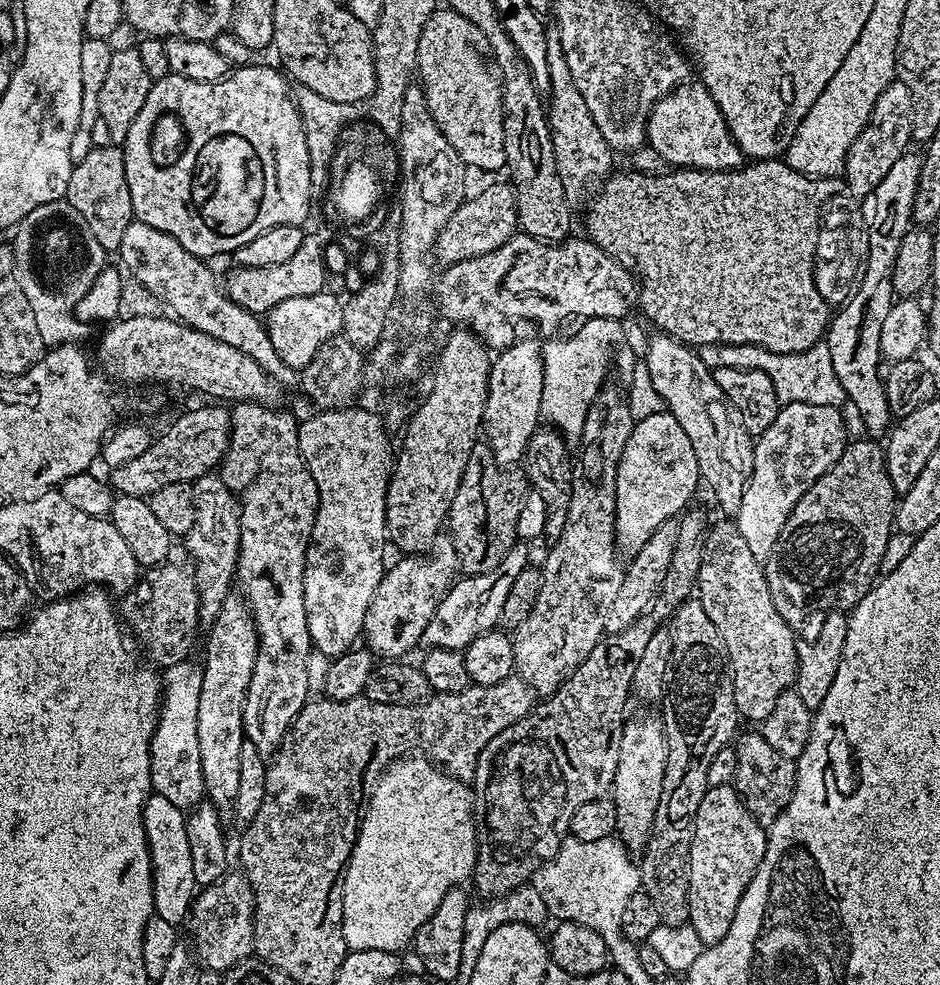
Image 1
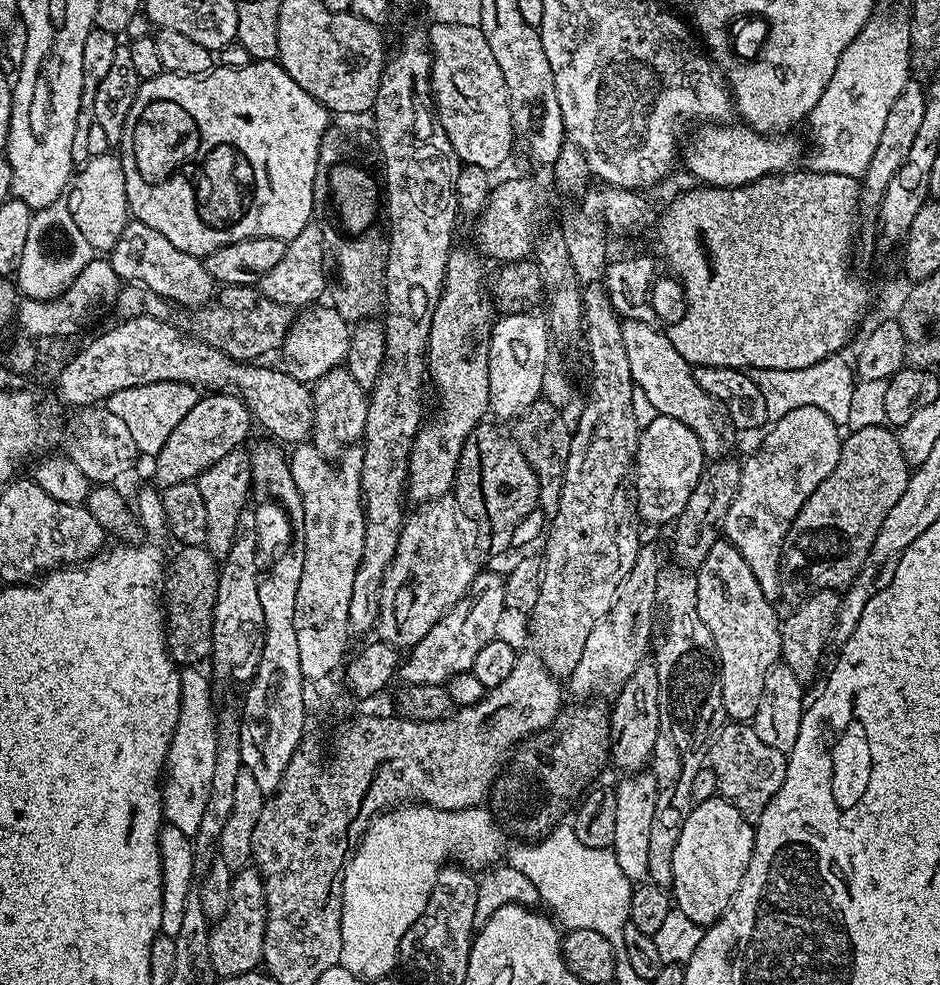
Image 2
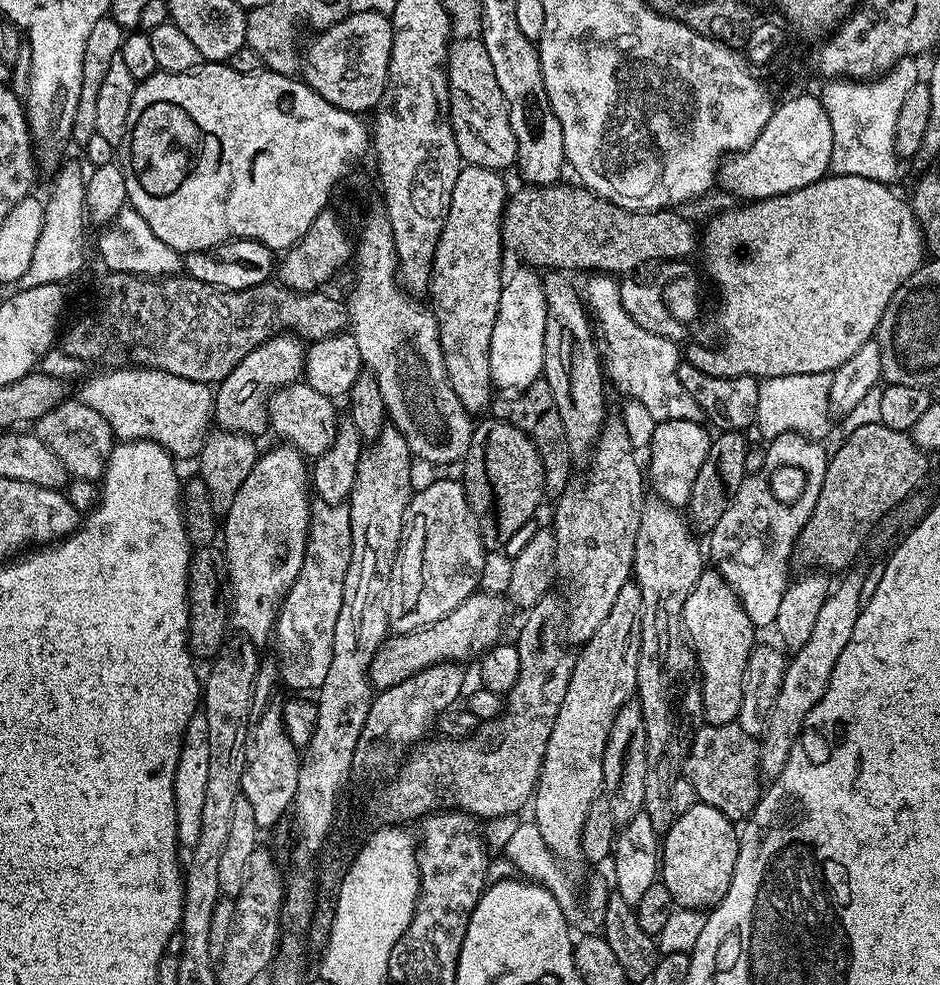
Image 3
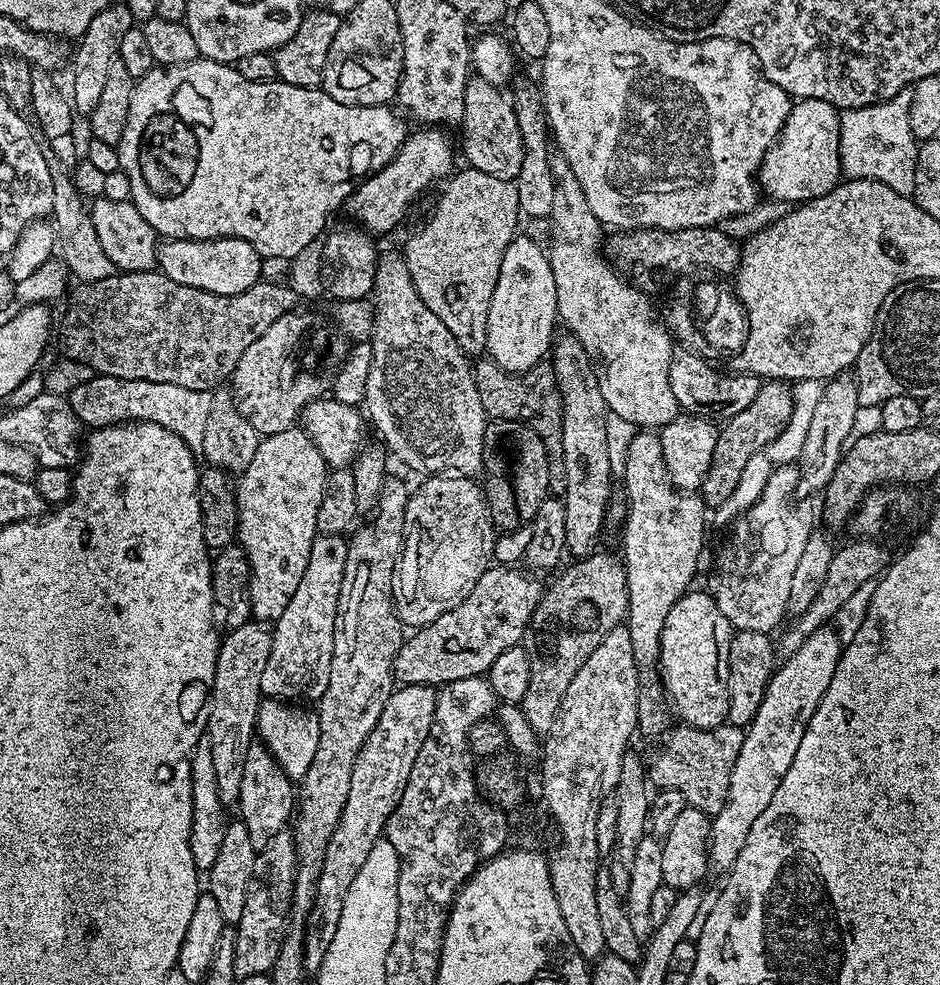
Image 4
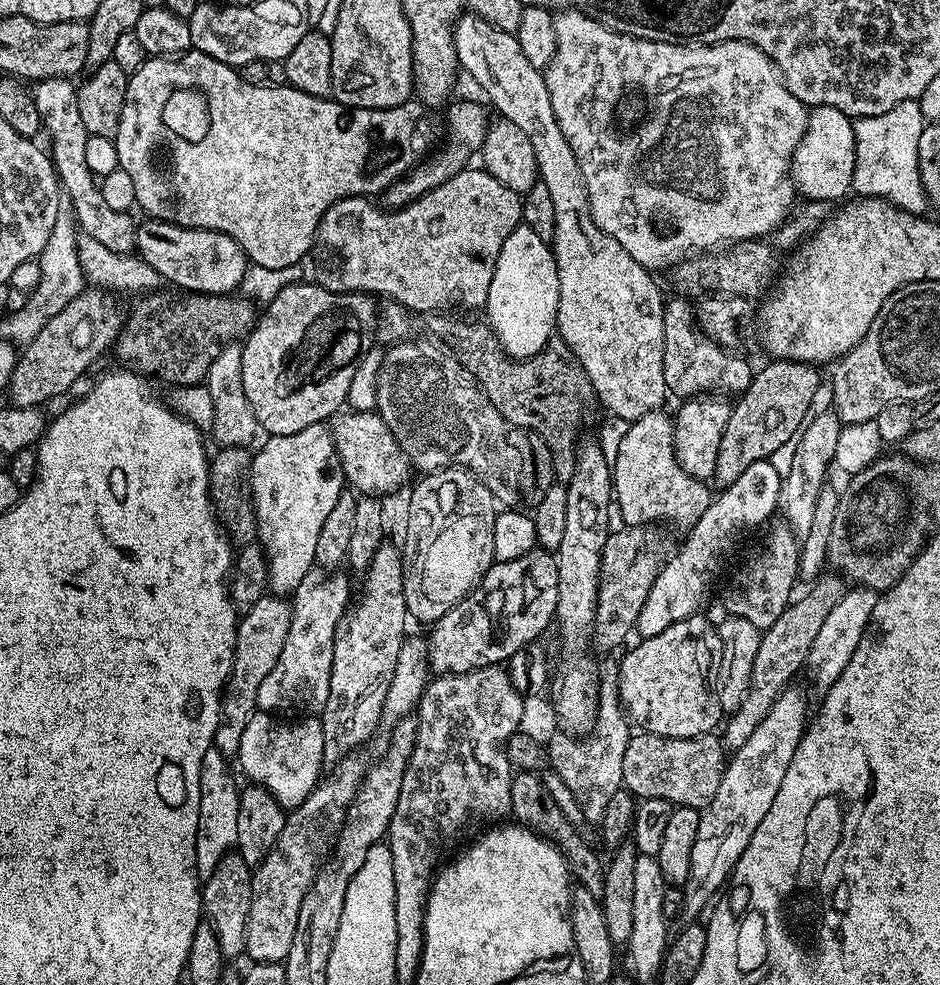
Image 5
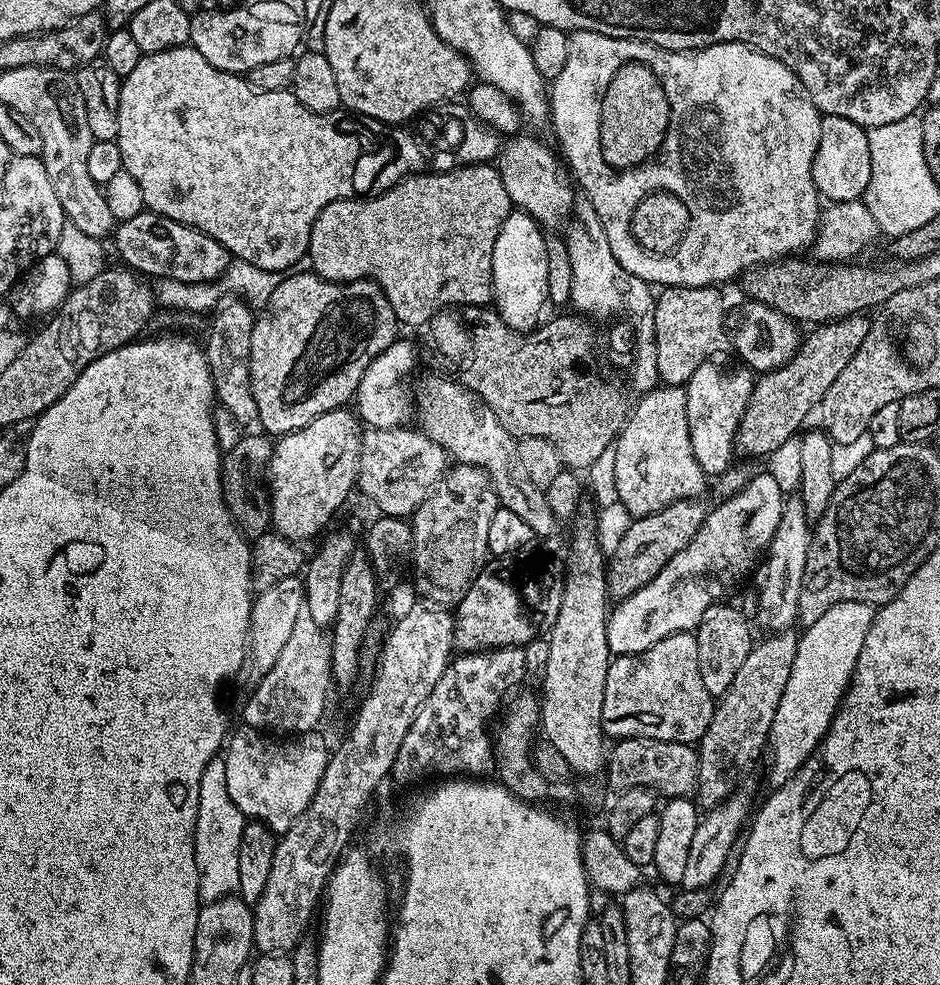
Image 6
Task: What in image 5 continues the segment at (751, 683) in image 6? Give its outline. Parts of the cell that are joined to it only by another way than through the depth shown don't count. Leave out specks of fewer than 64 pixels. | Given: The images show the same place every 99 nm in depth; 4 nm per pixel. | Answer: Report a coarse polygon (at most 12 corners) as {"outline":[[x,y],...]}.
{"outline":[[839,575],[821,577],[763,629],[748,693],[723,721],[735,750],[807,665]]}

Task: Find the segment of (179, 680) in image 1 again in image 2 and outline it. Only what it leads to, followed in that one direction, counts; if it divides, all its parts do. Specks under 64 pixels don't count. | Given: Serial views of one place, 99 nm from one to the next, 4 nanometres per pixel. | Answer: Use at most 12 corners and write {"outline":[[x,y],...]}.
{"outline":[[180,668],[163,819],[200,833],[218,758],[213,681]]}

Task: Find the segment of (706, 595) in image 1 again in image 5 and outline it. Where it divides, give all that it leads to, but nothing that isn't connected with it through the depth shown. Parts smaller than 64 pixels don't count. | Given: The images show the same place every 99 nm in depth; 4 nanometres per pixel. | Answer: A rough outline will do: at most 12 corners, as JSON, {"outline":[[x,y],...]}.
{"outline":[[704,614],[618,660],[637,729],[706,736],[721,723]]}

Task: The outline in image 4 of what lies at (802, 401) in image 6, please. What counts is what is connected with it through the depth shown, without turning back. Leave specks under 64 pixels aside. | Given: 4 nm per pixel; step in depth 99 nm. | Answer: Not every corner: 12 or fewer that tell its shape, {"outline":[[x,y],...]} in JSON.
{"outline":[[761,383],[754,402],[719,425],[698,489],[719,508],[746,461],[789,421],[791,387]]}

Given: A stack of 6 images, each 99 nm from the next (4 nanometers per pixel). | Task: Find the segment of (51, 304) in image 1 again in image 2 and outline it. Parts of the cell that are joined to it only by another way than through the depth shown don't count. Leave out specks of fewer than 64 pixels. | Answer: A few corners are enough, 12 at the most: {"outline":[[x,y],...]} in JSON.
{"outline":[[67,203],[35,209],[14,283],[54,300],[94,251]]}

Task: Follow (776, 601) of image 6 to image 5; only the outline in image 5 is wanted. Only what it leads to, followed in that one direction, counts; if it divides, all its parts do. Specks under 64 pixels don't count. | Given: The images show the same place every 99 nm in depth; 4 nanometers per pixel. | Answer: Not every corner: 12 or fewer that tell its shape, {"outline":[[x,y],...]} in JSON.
{"outline":[[815,413],[795,441],[779,511],[800,538],[826,487],[842,427]]}

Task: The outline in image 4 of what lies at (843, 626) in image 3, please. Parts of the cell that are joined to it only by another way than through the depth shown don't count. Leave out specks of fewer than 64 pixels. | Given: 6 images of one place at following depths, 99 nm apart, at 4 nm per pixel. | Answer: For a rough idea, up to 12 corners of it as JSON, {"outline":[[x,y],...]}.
{"outline":[[835,627],[773,671],[747,725],[708,862],[731,869],[834,678]]}

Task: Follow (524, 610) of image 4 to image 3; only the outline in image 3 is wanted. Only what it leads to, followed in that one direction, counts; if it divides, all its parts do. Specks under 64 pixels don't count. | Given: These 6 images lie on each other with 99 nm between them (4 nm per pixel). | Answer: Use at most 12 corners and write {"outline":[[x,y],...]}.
{"outline":[[477,590],[438,622],[389,635],[373,689],[501,643],[510,604]]}

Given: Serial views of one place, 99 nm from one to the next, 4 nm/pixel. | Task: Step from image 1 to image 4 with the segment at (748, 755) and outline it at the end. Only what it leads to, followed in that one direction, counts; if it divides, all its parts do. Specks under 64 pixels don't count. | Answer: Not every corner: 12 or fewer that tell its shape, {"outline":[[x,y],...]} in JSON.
{"outline":[[679,727],[646,775],[720,813],[745,729]]}

